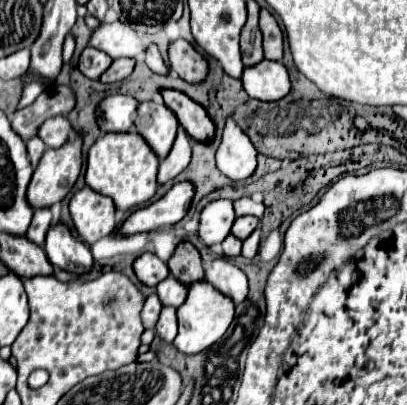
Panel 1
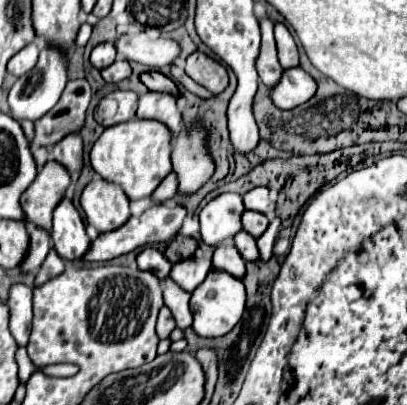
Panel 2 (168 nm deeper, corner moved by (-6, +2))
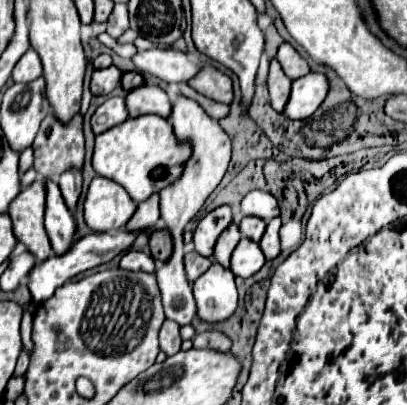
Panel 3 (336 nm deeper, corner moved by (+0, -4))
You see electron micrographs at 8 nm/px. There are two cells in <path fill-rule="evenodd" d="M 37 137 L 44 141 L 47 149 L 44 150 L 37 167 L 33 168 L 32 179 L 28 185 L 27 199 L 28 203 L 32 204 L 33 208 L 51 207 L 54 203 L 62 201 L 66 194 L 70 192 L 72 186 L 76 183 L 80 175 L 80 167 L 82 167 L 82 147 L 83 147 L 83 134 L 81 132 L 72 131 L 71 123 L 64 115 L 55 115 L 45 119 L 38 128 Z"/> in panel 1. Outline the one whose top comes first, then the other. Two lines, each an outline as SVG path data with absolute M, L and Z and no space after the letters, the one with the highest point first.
M55 115L45 119L38 128L37 137L44 141L47 148L57 149L71 138L71 123L64 115Z
M72 131L71 138L68 138L64 145L57 149L47 148L44 150L37 167L33 168L32 179L27 190L28 203L31 203L33 208L51 207L66 197L80 175L80 167L83 163L82 147L83 134Z

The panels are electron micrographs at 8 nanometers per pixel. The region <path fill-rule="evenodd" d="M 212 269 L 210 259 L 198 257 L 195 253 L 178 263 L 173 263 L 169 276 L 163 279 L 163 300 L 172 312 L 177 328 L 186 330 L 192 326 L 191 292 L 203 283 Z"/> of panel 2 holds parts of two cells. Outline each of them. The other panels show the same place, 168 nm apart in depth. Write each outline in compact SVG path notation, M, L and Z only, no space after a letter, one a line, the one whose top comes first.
M195 253L178 263L173 263L169 276L173 278L173 281L177 281L182 289L194 292L194 289L203 283L212 269L210 259L198 257Z
M170 276L163 279L163 300L172 312L177 328L186 330L193 324L193 313L190 310L191 292L182 289Z

